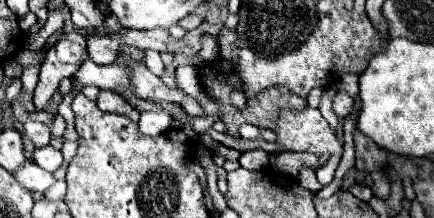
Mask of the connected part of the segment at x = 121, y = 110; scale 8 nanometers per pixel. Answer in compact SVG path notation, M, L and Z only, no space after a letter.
M101 90L99 98L97 98L97 106L103 110L103 112L113 112L113 114L125 115L134 122L138 122L140 113L126 101L115 94L115 92L109 92L109 90Z

